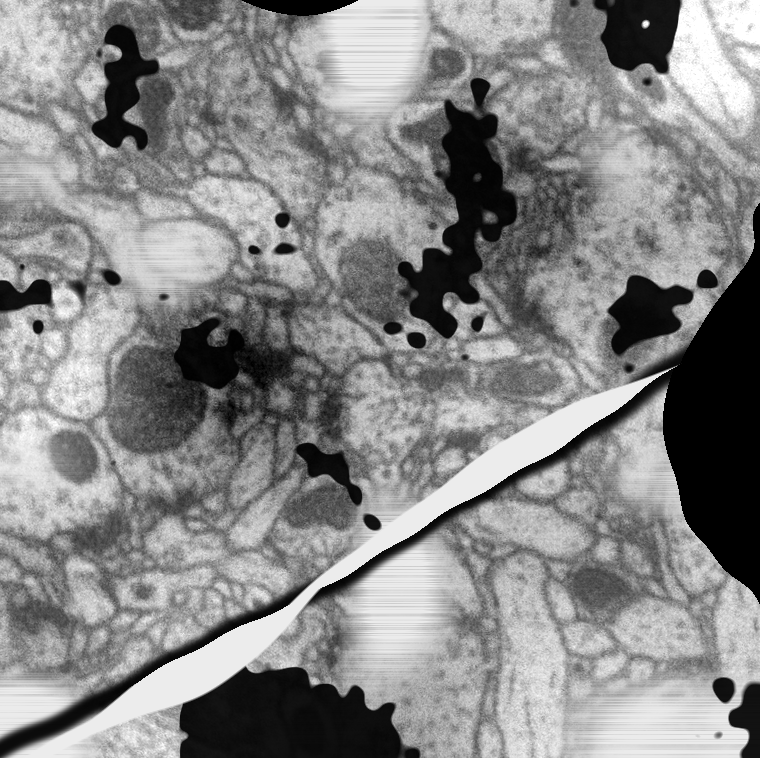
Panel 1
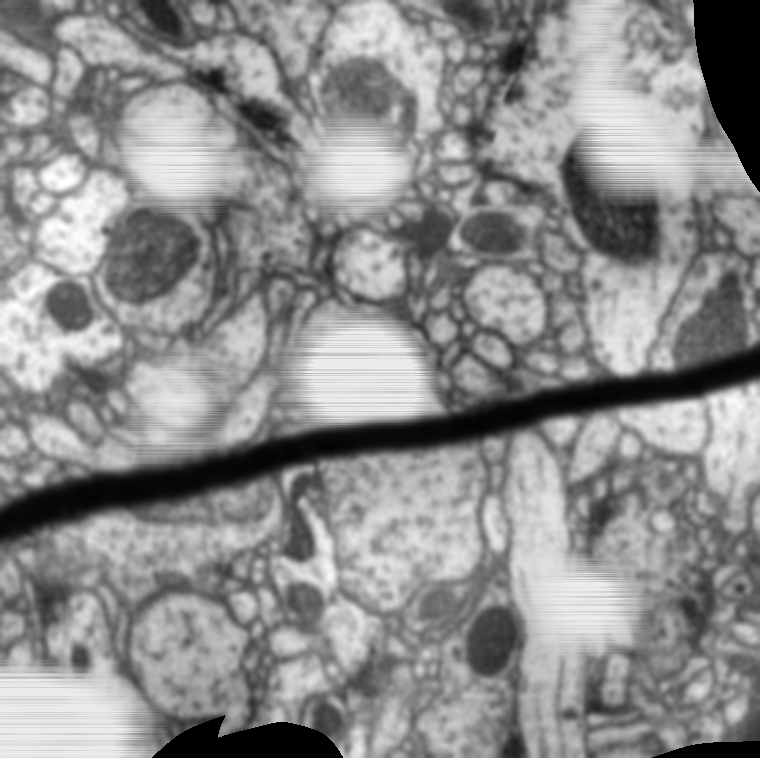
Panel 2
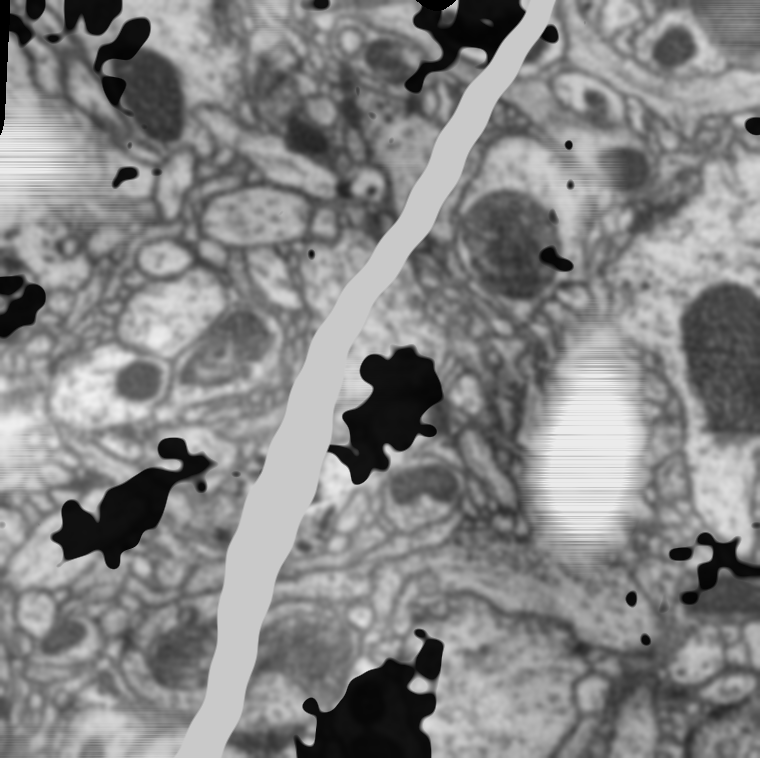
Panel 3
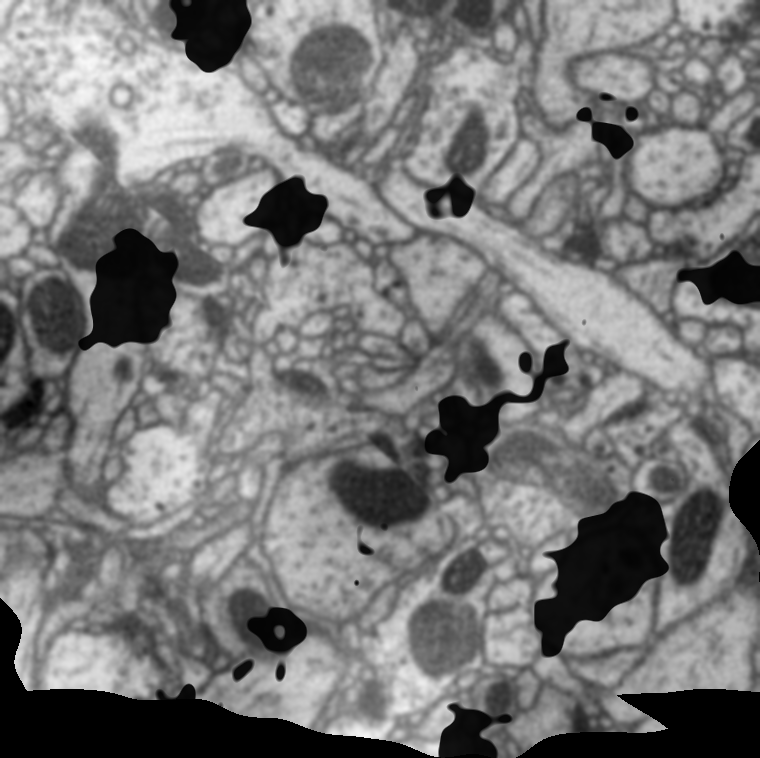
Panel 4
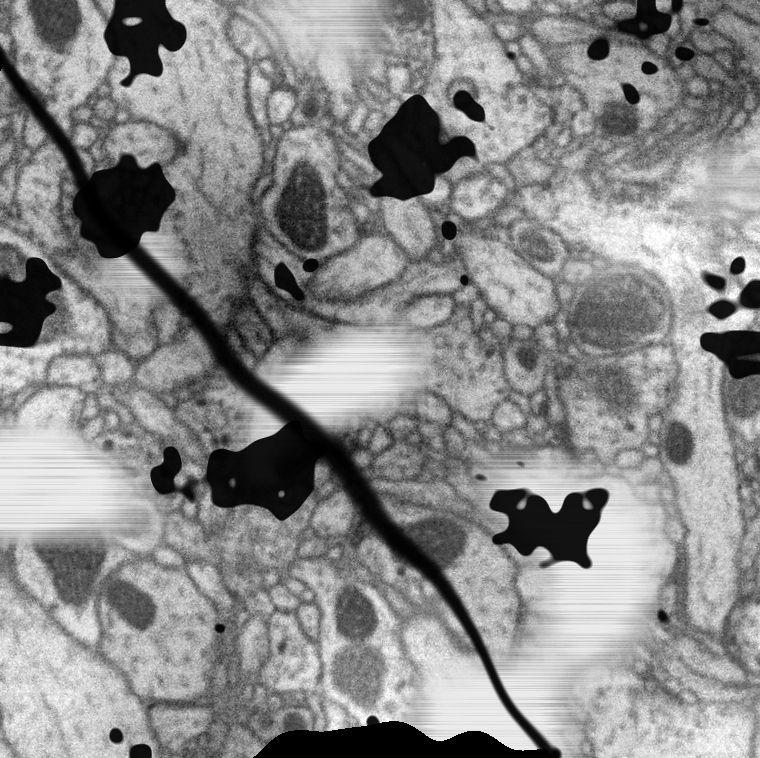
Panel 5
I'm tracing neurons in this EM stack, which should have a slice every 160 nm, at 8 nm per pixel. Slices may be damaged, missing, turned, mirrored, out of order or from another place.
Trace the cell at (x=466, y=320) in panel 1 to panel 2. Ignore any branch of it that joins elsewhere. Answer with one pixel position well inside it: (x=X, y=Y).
(x=460, y=147)

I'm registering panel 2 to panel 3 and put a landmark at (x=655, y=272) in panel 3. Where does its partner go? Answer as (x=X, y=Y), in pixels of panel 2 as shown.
(x=506, y=144)

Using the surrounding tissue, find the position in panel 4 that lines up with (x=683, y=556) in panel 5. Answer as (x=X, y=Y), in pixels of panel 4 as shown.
(x=105, y=485)

